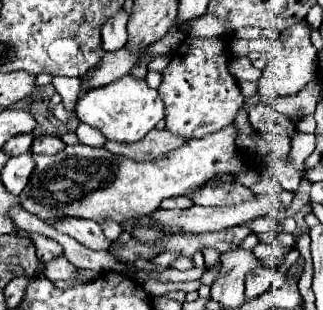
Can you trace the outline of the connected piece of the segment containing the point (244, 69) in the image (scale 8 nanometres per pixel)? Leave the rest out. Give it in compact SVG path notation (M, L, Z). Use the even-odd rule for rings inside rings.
M234 57L230 61L230 73L238 81L258 81L262 77L262 71L256 69L248 57Z

